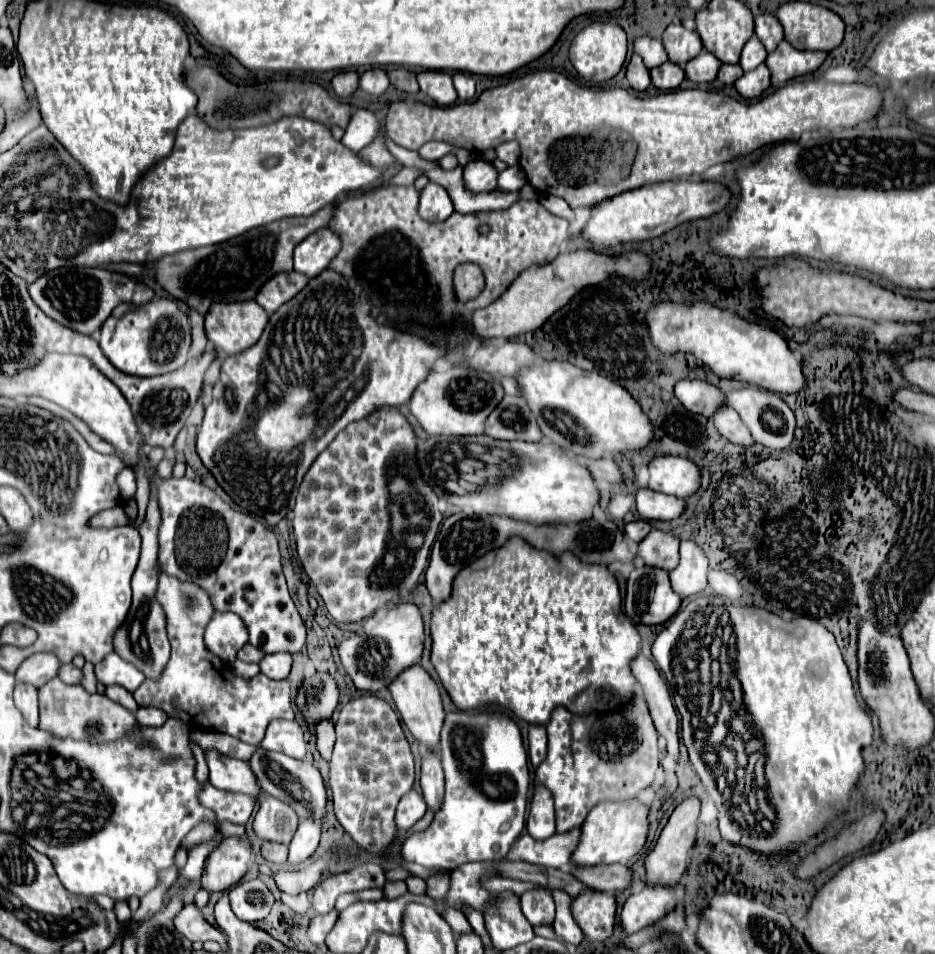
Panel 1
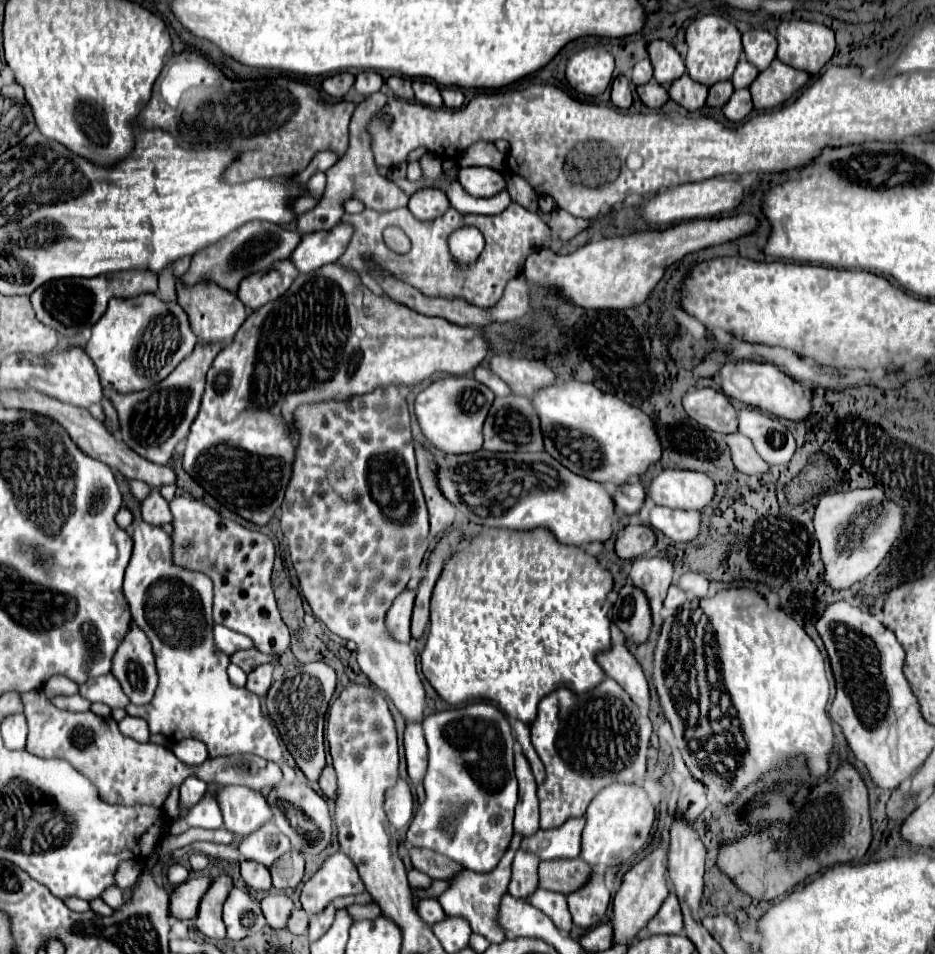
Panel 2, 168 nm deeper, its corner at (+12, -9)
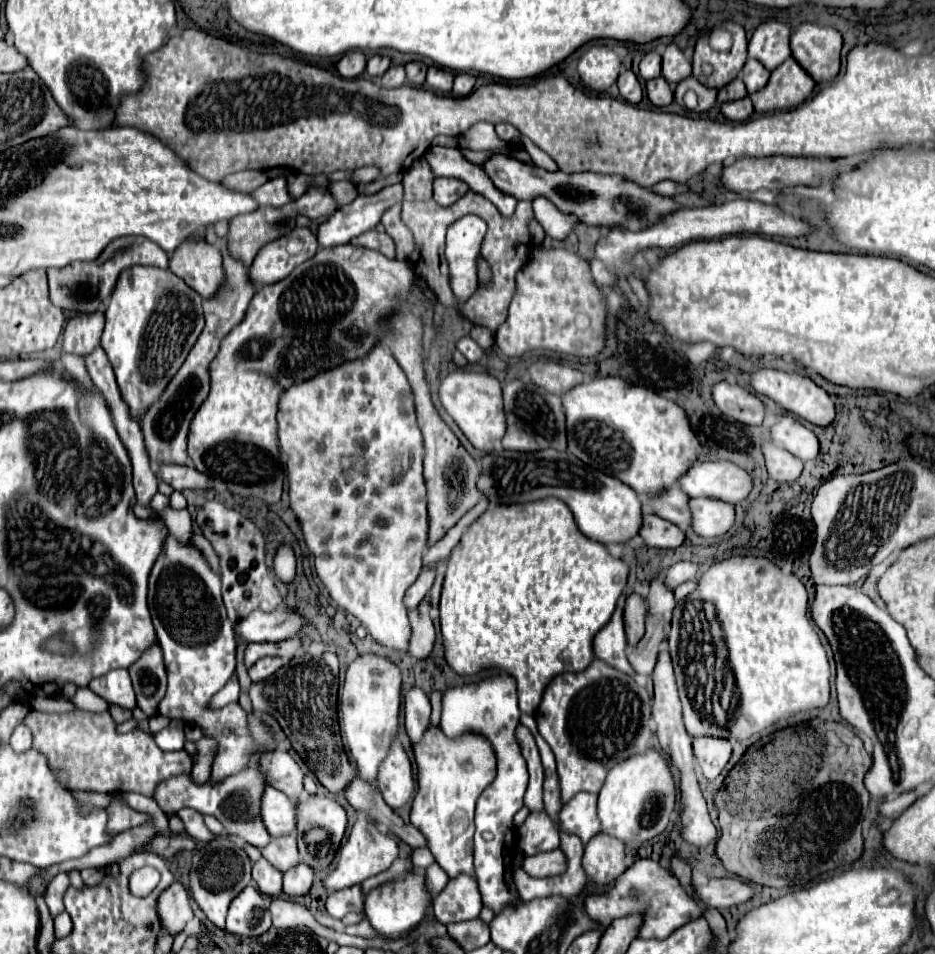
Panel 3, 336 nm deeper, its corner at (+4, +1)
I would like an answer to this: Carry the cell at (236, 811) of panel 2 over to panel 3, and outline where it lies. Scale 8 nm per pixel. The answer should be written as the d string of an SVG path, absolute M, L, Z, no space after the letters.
M266 787L262 801L262 819L272 837L286 837L296 831L296 801L290 801L278 789Z

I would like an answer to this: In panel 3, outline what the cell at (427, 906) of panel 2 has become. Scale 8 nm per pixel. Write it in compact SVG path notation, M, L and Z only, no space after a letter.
M432 863L432 865L426 869L426 881L428 881L430 889L432 889L432 895L438 895L438 893L444 889L444 885L448 883L448 875L444 873L444 869L442 869L440 865Z

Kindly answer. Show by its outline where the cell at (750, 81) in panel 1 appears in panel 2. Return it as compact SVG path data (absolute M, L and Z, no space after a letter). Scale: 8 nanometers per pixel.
M744 87L744 89L738 89L738 91L734 91L732 93L732 97L730 97L730 101L724 105L724 115L726 115L726 119L730 119L730 121L742 121L744 117L748 117L750 113L752 113L752 97L750 97L750 91L748 91L748 87Z

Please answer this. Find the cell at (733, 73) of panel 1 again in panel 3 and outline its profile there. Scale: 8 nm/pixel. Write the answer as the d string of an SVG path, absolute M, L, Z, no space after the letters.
M738 77L736 81L732 81L732 85L726 85L724 89L718 89L718 101L720 103L728 103L728 101L738 101L744 99L748 95L744 81Z

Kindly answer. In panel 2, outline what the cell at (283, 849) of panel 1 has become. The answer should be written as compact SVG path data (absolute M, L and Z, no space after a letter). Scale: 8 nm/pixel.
M244 859L244 861L240 861L240 869L242 869L242 877L244 877L246 885L250 885L258 891L270 891L272 889L270 871L266 865Z

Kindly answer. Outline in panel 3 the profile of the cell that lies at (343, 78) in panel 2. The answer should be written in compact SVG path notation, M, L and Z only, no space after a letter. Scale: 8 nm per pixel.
M348 51L338 63L338 73L346 79L354 79L360 77L366 69L366 55L362 51Z

